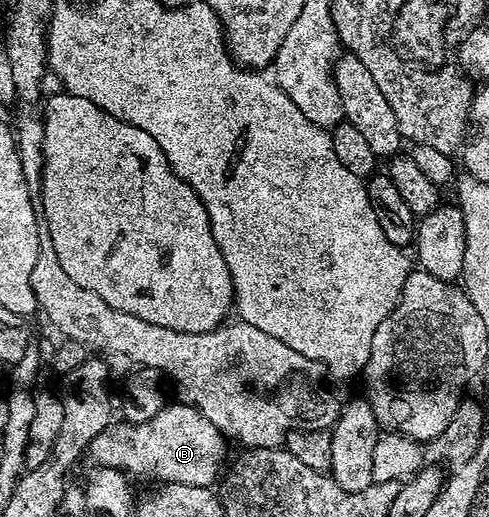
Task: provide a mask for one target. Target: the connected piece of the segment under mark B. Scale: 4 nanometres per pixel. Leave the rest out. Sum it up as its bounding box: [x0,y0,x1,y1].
[87,400,225,487]

